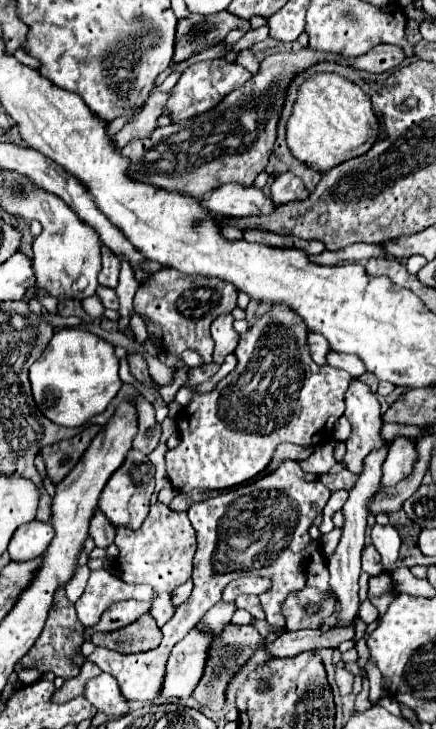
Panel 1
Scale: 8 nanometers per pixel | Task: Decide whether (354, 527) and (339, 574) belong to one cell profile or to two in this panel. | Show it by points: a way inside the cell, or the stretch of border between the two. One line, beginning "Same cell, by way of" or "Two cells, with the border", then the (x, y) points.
Same cell, by way of (344, 549), (340, 574)

